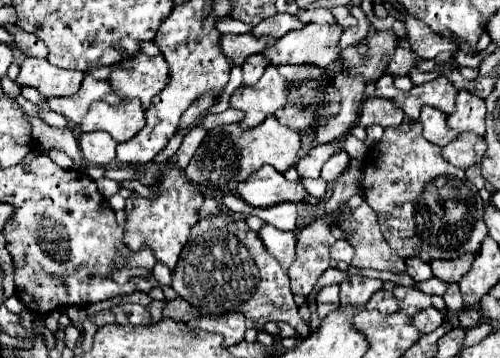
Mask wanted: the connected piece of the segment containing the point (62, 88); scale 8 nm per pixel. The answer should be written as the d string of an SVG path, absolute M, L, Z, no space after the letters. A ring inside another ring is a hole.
M24 59L20 65L20 75L16 85L20 87L34 87L40 95L48 97L68 97L80 89L84 79L82 71L74 69L60 69L50 65L46 59Z

